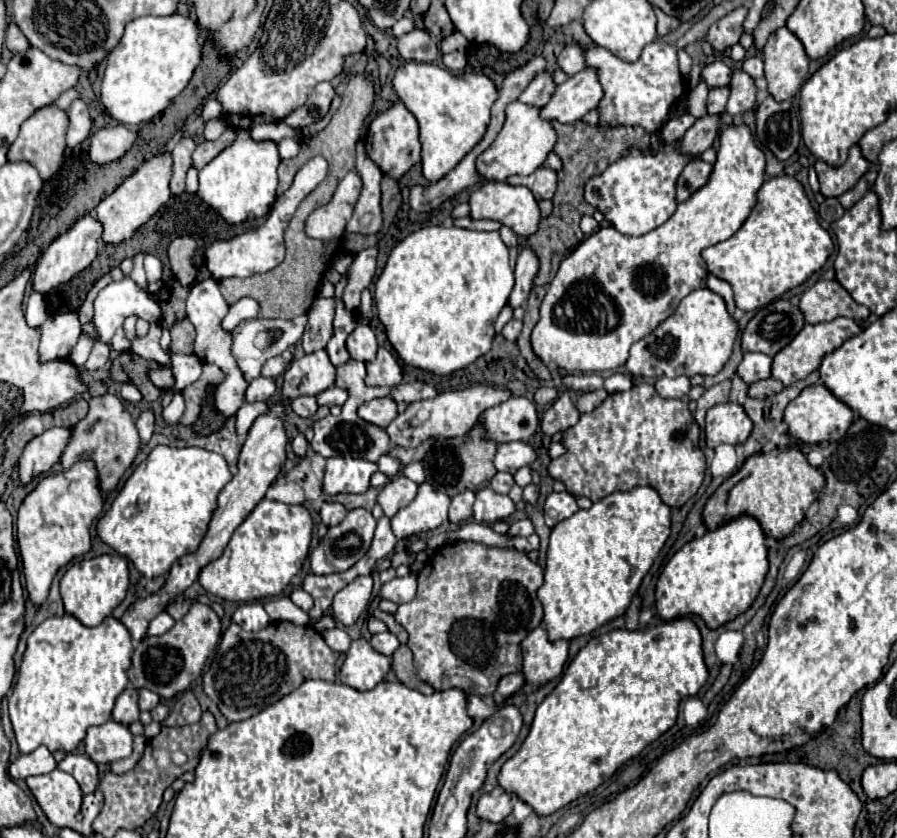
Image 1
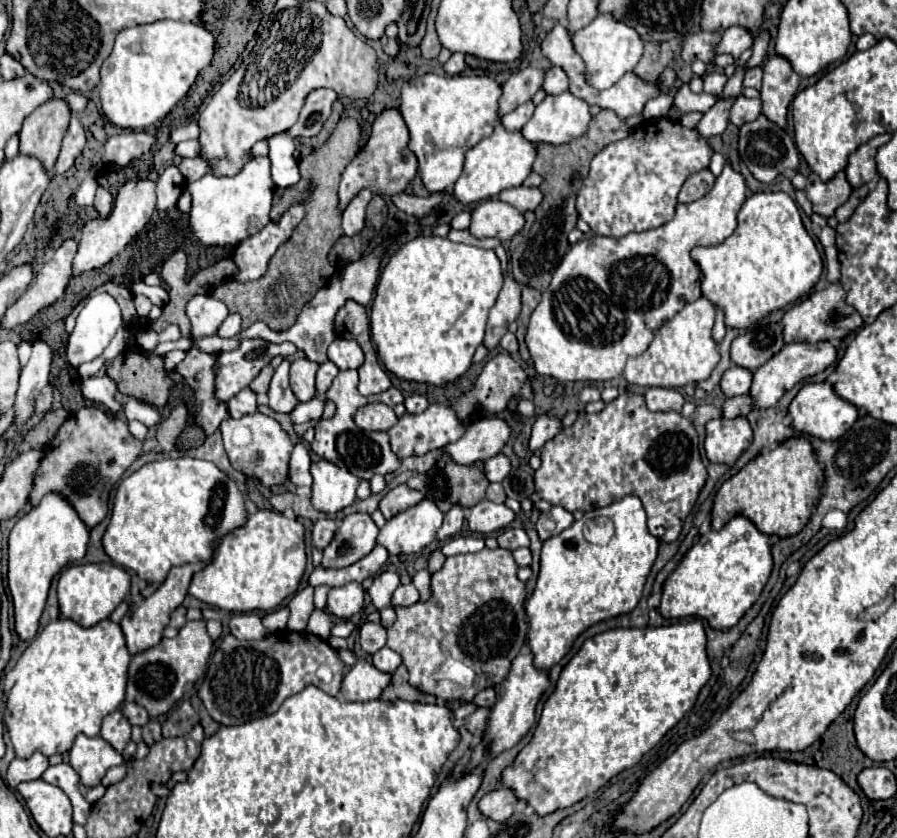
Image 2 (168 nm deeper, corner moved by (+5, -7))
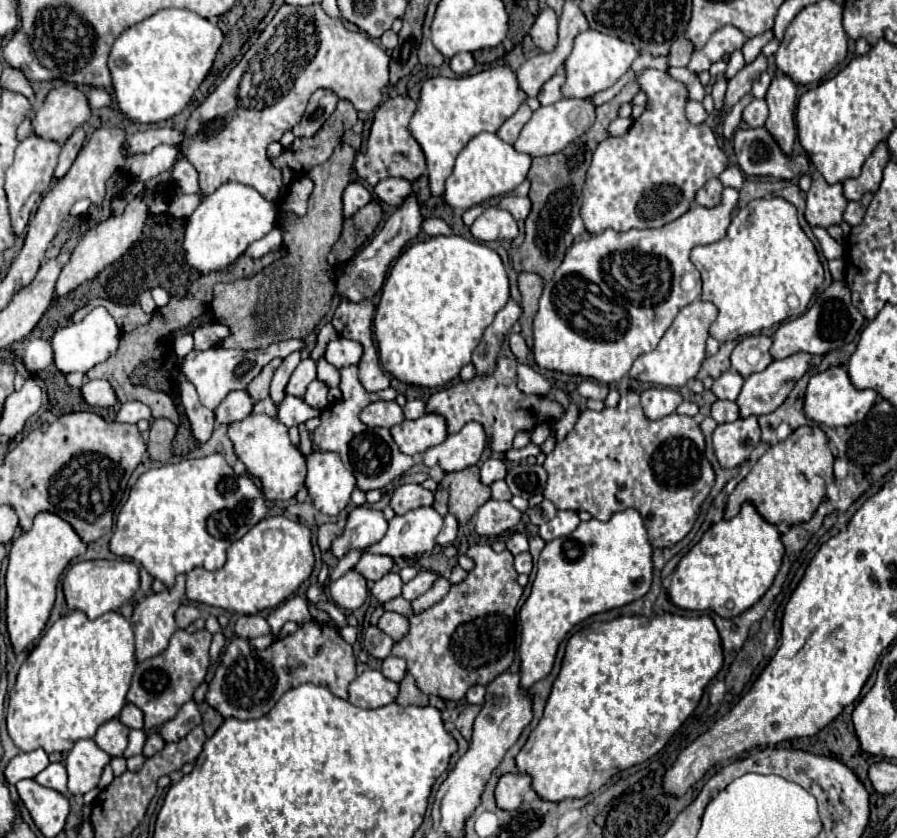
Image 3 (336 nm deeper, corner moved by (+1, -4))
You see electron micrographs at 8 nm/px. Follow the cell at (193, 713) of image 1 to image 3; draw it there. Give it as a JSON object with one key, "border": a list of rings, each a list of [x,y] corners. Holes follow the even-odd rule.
{"border":[[[189,701],[181,707],[181,711],[159,729],[159,735],[165,741],[179,741],[183,739],[193,727],[197,727],[201,723],[201,713],[195,705],[195,701]]]}

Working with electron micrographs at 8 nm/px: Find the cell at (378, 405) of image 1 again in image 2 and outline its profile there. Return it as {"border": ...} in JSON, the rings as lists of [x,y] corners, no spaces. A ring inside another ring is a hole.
{"border":[[[367,404],[357,410],[355,424],[361,430],[389,430],[393,424],[397,424],[397,416],[393,408],[385,404]]]}

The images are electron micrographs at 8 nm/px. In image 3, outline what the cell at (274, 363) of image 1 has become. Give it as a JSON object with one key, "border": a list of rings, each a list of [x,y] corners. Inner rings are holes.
{"border":[[[267,365],[247,387],[247,393],[251,395],[253,401],[259,401],[259,399],[265,399],[269,397],[269,383],[271,383],[271,377],[273,377],[273,369]]]}

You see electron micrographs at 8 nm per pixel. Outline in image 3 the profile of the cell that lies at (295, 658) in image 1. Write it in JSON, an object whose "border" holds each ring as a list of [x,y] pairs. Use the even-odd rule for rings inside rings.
{"border":[[[317,621],[303,623],[293,635],[273,641],[267,649],[255,649],[247,639],[233,637],[221,655],[205,701],[225,719],[257,719],[267,715],[283,693],[303,683],[327,687],[341,699],[347,699],[347,687],[355,679],[355,657],[343,637]]]}

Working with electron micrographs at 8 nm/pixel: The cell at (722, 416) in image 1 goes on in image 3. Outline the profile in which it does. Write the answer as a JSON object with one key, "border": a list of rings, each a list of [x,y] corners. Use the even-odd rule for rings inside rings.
{"border":[[[757,417],[737,419],[733,423],[721,423],[713,431],[713,447],[721,467],[737,467],[741,465],[751,449],[755,449],[761,441],[761,431]]]}

